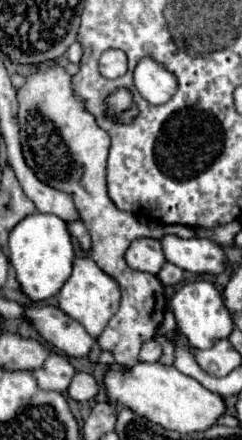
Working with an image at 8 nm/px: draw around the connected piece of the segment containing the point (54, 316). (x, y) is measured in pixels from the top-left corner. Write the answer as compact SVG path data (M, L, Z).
M50 305L26 307L26 313L30 313L30 321L34 321L38 333L68 357L82 359L90 353L94 337L90 337L78 321L62 313L62 309Z

